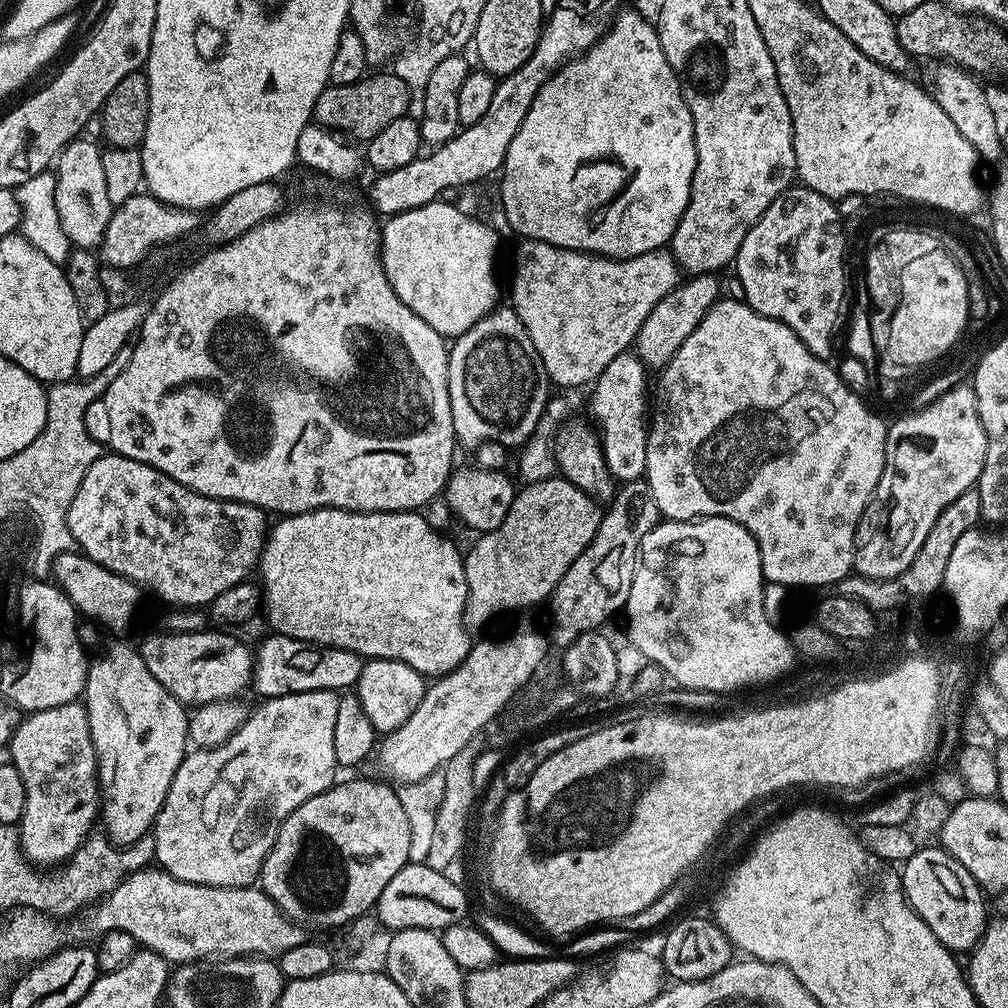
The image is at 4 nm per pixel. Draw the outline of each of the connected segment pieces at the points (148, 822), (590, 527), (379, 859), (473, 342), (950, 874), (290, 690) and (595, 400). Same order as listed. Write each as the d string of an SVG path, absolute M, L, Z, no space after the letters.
M108 638L95 653L91 653L88 662L88 673L82 693L82 703L90 722L90 738L96 751L96 766L100 769L100 798L102 801L102 825L108 839L116 846L127 846L138 843L151 833L156 815L166 802L166 794L170 790L170 782L174 782L174 774L184 761L189 751L188 717L189 709L174 698L146 670L146 662L142 662L139 651L132 648L124 638Z
M549 478L525 483L515 493L509 512L497 529L475 537L476 545L464 556L464 573L468 593L464 599L464 626L469 633L476 634L483 624L491 622L503 612L516 612L519 608L530 608L542 600L547 601L552 591L562 582L562 574L570 570L574 558L590 546L600 525L602 508L593 497L563 478Z
M376 780L337 782L322 794L302 802L282 822L278 838L274 838L274 846L270 846L270 854L266 854L260 867L258 887L288 920L305 930L351 925L375 909L382 890L386 890L386 882L409 863L410 827L396 797L397 789L384 784Z
M511 306L493 308L481 320L474 322L470 330L451 341L448 350L450 414L457 441L463 447L465 444L468 450L475 450L486 442L502 444L509 450L519 449L527 443L549 407L548 388L550 381L542 366L542 358L538 358L538 350L534 350L534 342L530 342L526 326L522 326L516 309Z
M939 846L917 847L916 853L902 864L900 880L904 883L904 896L908 905L934 930L934 938L942 942L953 954L971 953L976 943L984 937L990 915L984 909L985 893L970 870Z
M268 634L268 637L257 647L252 662L251 691L256 691L260 698L298 694L299 692L313 692L314 690L352 690L355 689L358 678L362 674L366 660L365 657L354 654L350 650L341 648L326 648L322 644L311 644L305 640L295 640L289 636Z
M623 352L606 366L590 390L590 412L597 424L604 462L609 473L621 483L641 479L645 472L649 426L646 375L647 369L635 353Z

